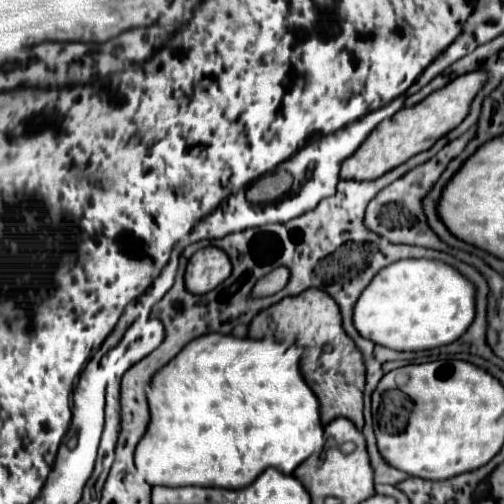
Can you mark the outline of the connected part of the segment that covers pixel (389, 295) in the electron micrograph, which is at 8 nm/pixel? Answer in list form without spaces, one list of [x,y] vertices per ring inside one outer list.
[[[402,259],[376,273],[354,305],[354,327],[376,345],[394,351],[426,351],[456,341],[474,321],[474,285],[454,267],[430,259]]]

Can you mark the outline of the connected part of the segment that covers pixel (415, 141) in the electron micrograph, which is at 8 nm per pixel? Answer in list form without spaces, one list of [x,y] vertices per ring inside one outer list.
[[[482,71],[460,75],[454,81],[450,81],[446,87],[428,95],[424,101],[412,107],[400,109],[398,113],[394,113],[392,119],[384,119],[380,125],[374,127],[374,131],[366,137],[366,141],[358,147],[358,151],[342,161],[340,179],[372,181],[372,179],[382,177],[390,169],[398,167],[412,155],[430,149],[434,141],[444,137],[450,129],[454,129],[468,115],[470,101],[474,99],[474,95],[480,91],[484,83],[486,83],[486,75]]]

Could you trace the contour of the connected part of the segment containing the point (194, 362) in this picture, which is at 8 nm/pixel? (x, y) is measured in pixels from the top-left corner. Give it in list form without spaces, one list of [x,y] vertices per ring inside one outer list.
[[[220,333],[202,335],[190,341],[168,365],[154,373],[146,395],[150,423],[144,437],[138,441],[134,463],[152,487],[210,485],[242,489],[268,467],[290,475],[306,457],[322,447],[318,399],[312,395],[306,381],[302,381],[300,351],[294,345],[270,339],[238,339]]]

